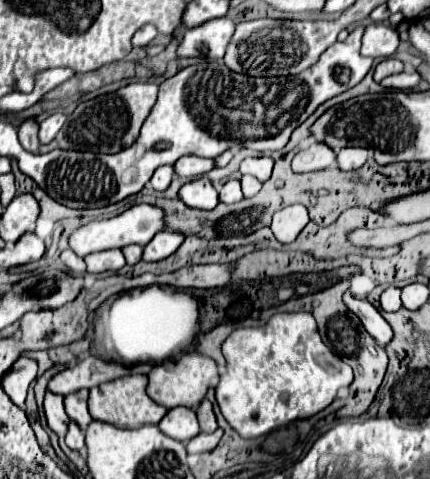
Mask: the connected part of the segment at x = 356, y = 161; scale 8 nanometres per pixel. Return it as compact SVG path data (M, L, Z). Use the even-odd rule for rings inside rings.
M347 147L347 149L341 149L337 153L337 163L339 163L341 171L355 171L355 169L363 167L367 159L369 159L369 151L361 149L361 147L359 149Z

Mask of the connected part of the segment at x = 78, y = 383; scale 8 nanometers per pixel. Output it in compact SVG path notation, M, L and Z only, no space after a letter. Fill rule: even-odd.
M87 357L81 363L77 363L75 367L67 367L61 373L57 373L51 381L49 381L49 391L57 393L57 395L69 395L75 393L79 389L91 389L97 387L101 383L125 377L125 375L135 375L135 373L143 373L147 375L151 371L149 363L143 365L119 365L119 363L105 363L99 357Z

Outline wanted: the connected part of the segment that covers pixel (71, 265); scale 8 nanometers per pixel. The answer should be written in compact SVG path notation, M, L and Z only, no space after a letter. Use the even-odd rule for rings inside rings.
M65 249L61 253L61 261L63 265L71 271L71 273L85 273L85 261L81 257L77 257L71 249Z

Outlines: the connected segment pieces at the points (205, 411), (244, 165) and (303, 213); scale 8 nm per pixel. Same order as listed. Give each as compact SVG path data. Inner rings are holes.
M203 399L201 405L197 407L197 419L199 419L199 425L201 425L203 433L213 433L217 429L217 419L215 419L215 413L213 413L213 405L207 399Z
M247 157L241 161L241 173L249 173L255 175L259 181L267 181L271 177L271 169L273 169L273 159L271 157Z
M289 205L273 215L271 231L281 243L293 243L303 227L309 223L309 213L303 205Z

